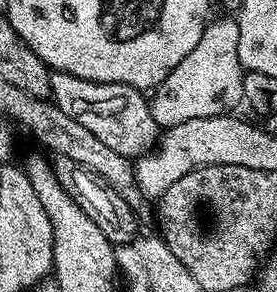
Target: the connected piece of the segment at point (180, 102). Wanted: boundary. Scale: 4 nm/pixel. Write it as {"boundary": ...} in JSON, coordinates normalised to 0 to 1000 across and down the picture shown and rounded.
{"boundary":[[[827,58],[758,72],[718,151],[549,312],[538,366],[570,435],[606,438],[708,404],[794,404],[874,360],[888,243],[863,205],[863,82],[852,58]]]}

